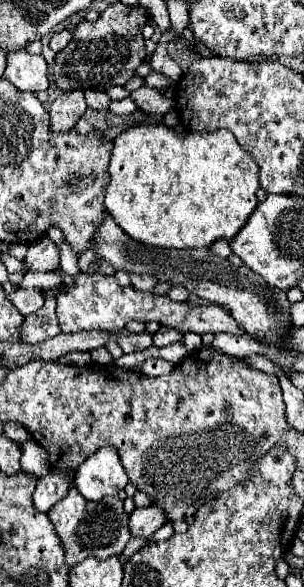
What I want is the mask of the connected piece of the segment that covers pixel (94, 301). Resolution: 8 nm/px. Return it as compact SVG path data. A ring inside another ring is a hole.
M78 273L74 277L74 285L64 287L64 291L58 297L58 319L60 329L64 333L76 333L76 331L92 331L92 329L104 329L104 331L120 331L128 321L156 321L164 327L174 327L182 335L186 333L234 333L244 335L244 331L238 327L238 323L232 319L232 315L218 307L218 305L196 305L190 301L178 303L168 299L168 295L154 295L146 291L138 291L136 287L120 287L114 277L108 275L86 275Z

